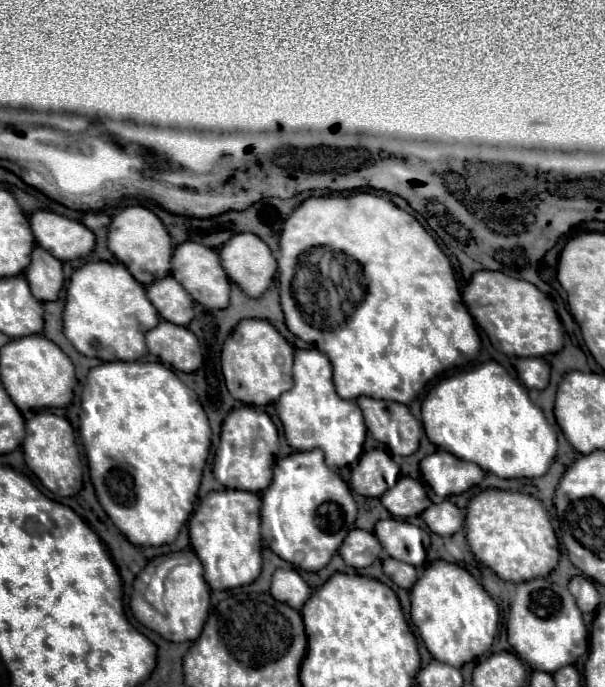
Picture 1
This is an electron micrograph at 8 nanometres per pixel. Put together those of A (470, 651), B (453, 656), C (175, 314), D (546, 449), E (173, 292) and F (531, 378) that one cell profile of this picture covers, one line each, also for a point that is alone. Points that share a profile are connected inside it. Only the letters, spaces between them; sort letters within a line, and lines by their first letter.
A B
C E
D
F

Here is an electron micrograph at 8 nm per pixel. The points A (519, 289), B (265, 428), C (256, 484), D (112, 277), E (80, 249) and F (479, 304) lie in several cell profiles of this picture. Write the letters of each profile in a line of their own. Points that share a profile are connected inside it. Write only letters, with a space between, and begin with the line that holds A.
A F
B C
D
E

